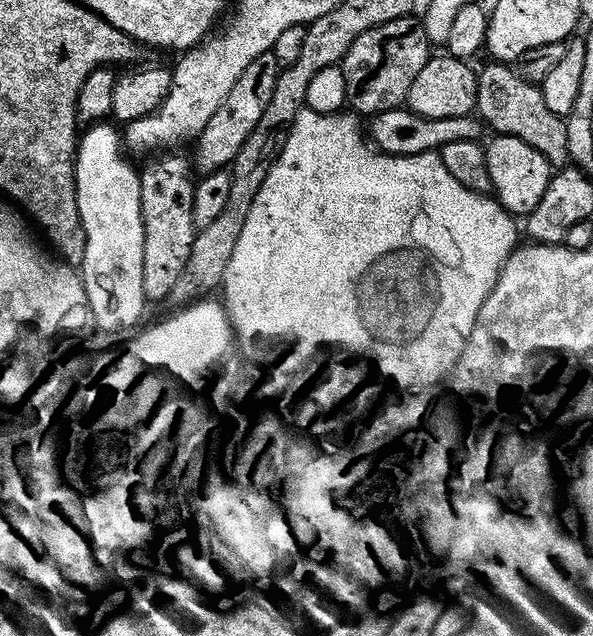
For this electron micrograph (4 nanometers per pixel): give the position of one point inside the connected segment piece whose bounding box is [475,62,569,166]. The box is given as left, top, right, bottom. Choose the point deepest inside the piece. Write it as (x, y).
(513, 106)

